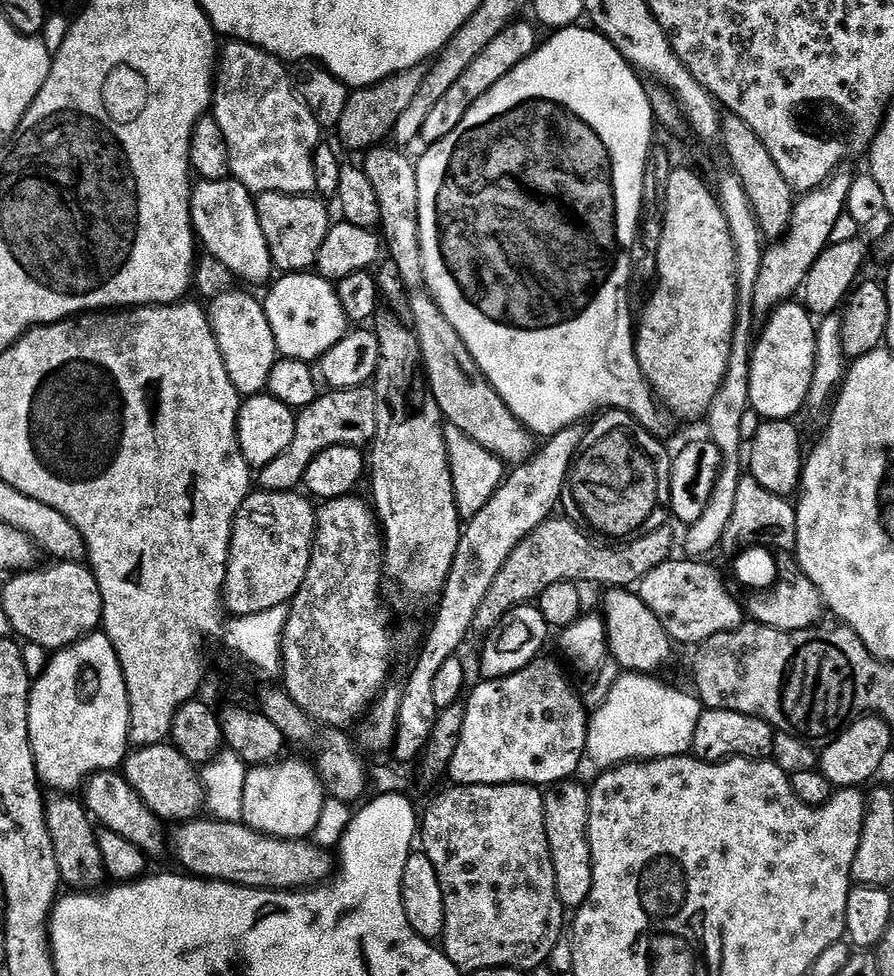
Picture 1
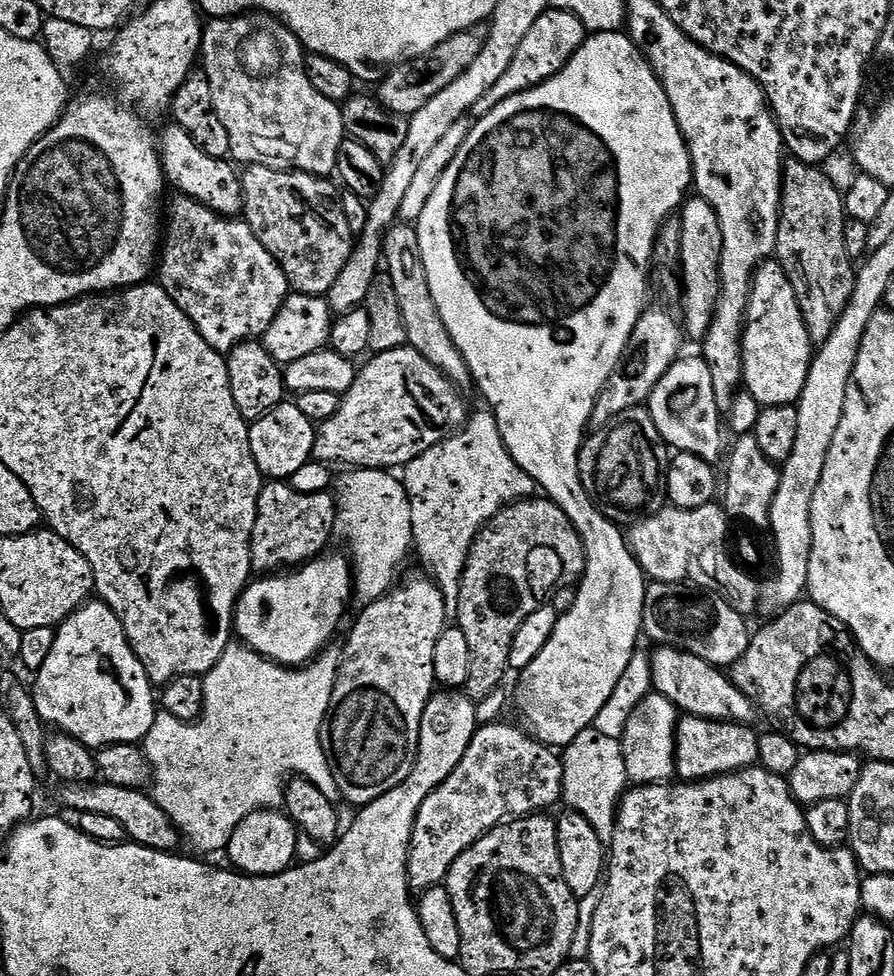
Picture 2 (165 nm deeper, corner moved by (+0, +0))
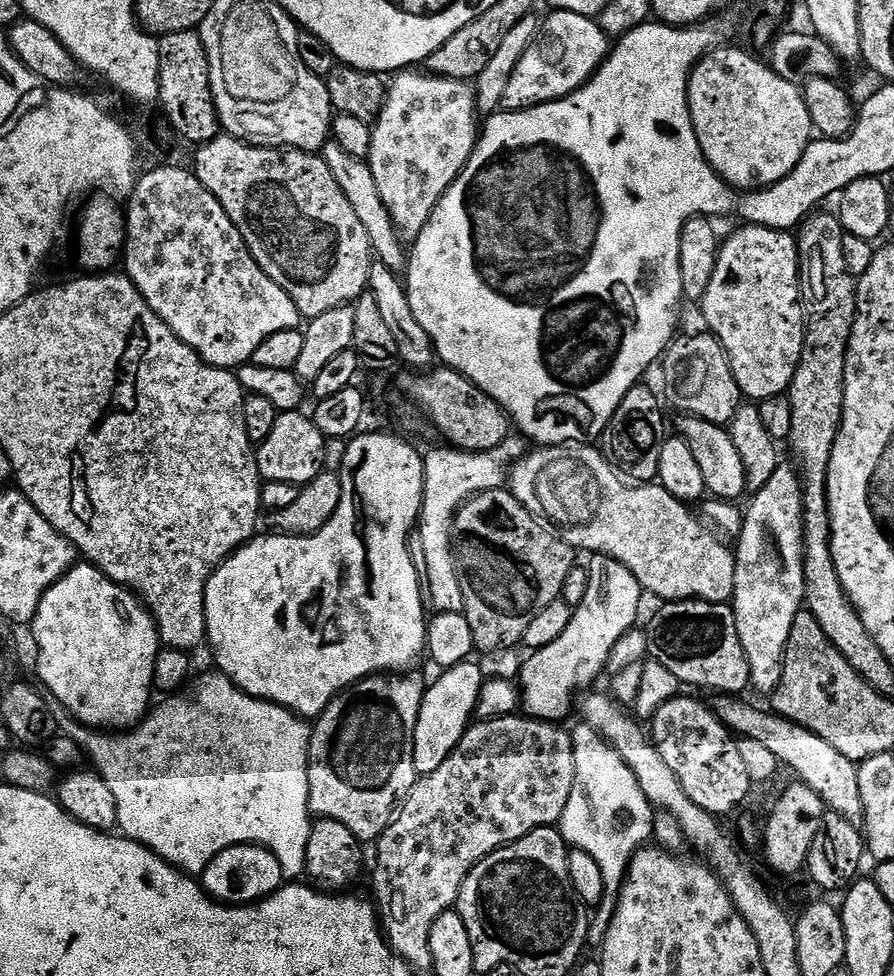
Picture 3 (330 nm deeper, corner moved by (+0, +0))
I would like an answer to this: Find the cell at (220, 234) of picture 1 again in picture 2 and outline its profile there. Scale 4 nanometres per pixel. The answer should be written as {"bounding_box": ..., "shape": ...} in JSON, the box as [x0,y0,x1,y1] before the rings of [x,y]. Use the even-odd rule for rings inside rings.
{"bounding_box":[158,122,244,217],"shape":[[[175,122],[169,124],[164,136],[162,132],[158,140],[165,181],[171,187],[173,184],[179,195],[197,200],[202,206],[208,207],[222,217],[239,217],[244,210],[244,185],[241,173],[228,160],[210,158],[210,154],[206,154],[206,150],[202,150],[198,142],[194,142],[194,138],[190,138],[190,134],[186,134],[186,130],[182,130],[179,124]]]}

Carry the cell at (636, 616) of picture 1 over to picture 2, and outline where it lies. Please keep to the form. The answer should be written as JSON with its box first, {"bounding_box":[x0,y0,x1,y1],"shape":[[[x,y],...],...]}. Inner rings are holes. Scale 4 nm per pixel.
{"bounding_box":[652,646,758,725],"shape":[[[660,646],[655,650],[657,652],[652,656],[652,684],[656,688],[653,689],[659,695],[665,696],[681,713],[701,716],[707,720],[726,720],[734,724],[747,725],[751,725],[752,719],[758,716],[756,705],[751,704],[746,694],[742,694],[742,690],[738,690],[731,679],[715,664],[707,664],[702,658],[673,646]]]}

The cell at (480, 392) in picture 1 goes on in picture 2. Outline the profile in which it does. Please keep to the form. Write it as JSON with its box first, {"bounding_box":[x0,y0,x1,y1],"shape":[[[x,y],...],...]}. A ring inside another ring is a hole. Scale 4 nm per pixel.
{"bounding_box":[383,222,472,386],"shape":[[[400,222],[388,229],[384,238],[383,263],[394,282],[394,291],[398,293],[398,306],[402,306],[402,322],[406,322],[407,347],[418,350],[430,366],[438,366],[447,380],[457,386],[471,385],[472,372],[468,368],[466,358],[454,346],[450,338],[450,330],[446,330],[446,322],[442,322],[442,314],[438,314],[434,298],[430,294],[430,282],[426,278],[426,266],[420,257],[418,234],[415,227],[408,222]]]}

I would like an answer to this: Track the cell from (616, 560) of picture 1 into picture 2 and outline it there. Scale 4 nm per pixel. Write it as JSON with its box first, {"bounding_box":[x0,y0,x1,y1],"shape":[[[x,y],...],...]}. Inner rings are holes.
{"bounding_box":[454,498,586,702],"shape":[[[525,498],[517,500],[516,503],[508,505],[493,520],[488,521],[480,530],[476,541],[472,543],[472,548],[468,552],[468,561],[464,563],[464,577],[460,583],[460,601],[454,609],[454,616],[458,619],[458,627],[462,630],[462,634],[466,634],[466,643],[470,645],[470,675],[466,677],[463,691],[469,700],[479,702],[490,698],[490,694],[494,694],[494,690],[498,690],[505,683],[504,675],[510,672],[512,663],[510,662],[510,650],[514,646],[514,638],[518,634],[518,630],[522,630],[522,622],[526,622],[526,618],[530,618],[530,614],[534,614],[539,608],[545,607],[551,601],[552,596],[562,587],[570,587],[575,585],[577,581],[583,577],[584,567],[586,565],[585,544],[583,538],[579,534],[579,530],[572,524],[570,518],[560,509],[559,506],[553,504],[547,498]]]}

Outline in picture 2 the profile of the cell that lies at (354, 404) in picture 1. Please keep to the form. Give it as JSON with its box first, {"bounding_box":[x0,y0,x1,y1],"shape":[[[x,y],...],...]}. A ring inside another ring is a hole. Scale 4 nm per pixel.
{"bounding_box":[312,346,470,470],"shape":[[[407,346],[395,348],[394,350],[386,350],[385,352],[375,353],[356,373],[356,381],[354,386],[350,386],[350,390],[340,397],[340,405],[334,415],[329,420],[319,421],[316,429],[316,441],[314,442],[314,450],[312,451],[312,459],[319,460],[329,466],[340,464],[352,464],[353,469],[385,469],[400,470],[405,464],[409,464],[414,458],[418,458],[422,454],[426,454],[426,450],[430,450],[435,444],[441,444],[445,438],[452,435],[453,432],[459,432],[469,419],[470,411],[464,405],[464,400],[460,397],[461,389],[452,381],[447,380],[442,374],[442,370],[438,366],[430,366],[430,362],[426,362],[426,358],[422,358],[422,354],[418,354],[418,350]]]}

